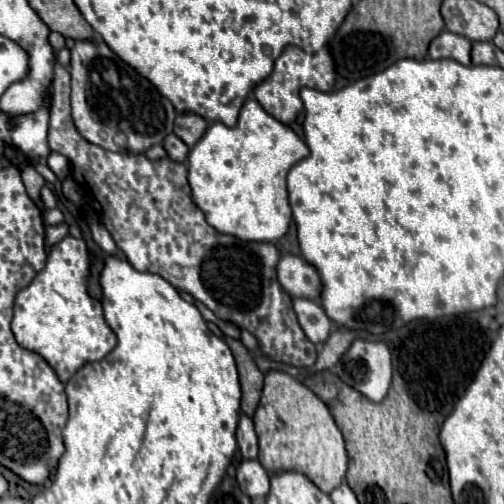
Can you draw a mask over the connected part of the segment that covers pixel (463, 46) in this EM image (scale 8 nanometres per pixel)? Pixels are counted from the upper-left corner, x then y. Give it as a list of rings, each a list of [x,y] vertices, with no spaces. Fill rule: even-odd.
[[[441,32],[429,46],[431,58],[453,58],[461,64],[471,64],[471,40],[453,32]]]

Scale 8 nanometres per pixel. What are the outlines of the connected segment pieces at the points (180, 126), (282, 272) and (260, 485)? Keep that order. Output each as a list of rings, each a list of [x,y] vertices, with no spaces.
[[[191,112],[177,114],[175,134],[177,134],[189,148],[193,148],[193,144],[197,144],[197,140],[201,140],[201,136],[205,134],[205,130],[207,130],[207,122],[205,122],[201,116],[191,114]]]
[[[283,256],[277,266],[277,278],[293,298],[321,298],[321,278],[317,270],[301,256]]]
[[[241,460],[237,466],[237,482],[249,498],[267,496],[269,492],[269,474],[259,464],[259,460]]]

